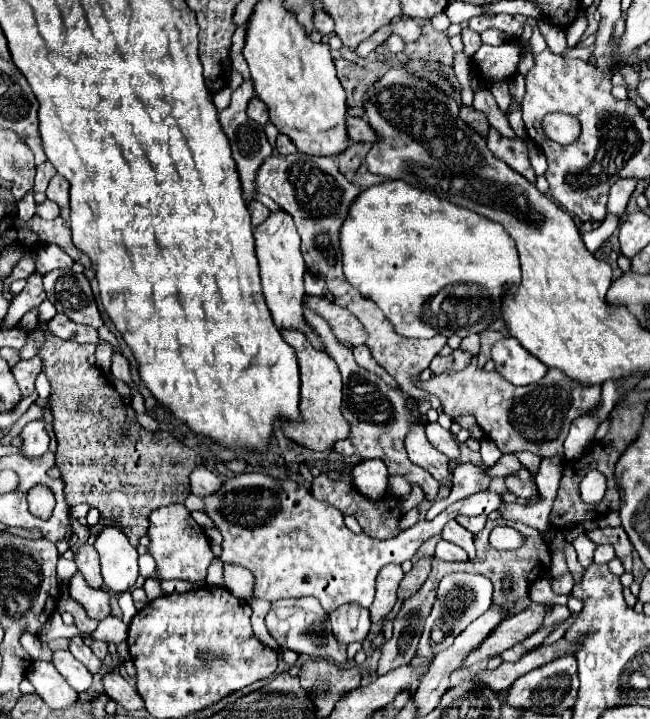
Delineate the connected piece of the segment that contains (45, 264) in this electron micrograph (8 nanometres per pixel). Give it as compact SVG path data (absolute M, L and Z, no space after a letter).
M51 244L51 246L41 246L37 250L37 262L35 262L35 266L37 266L37 272L41 276L45 276L47 272L51 272L55 268L71 268L73 260L59 246Z

